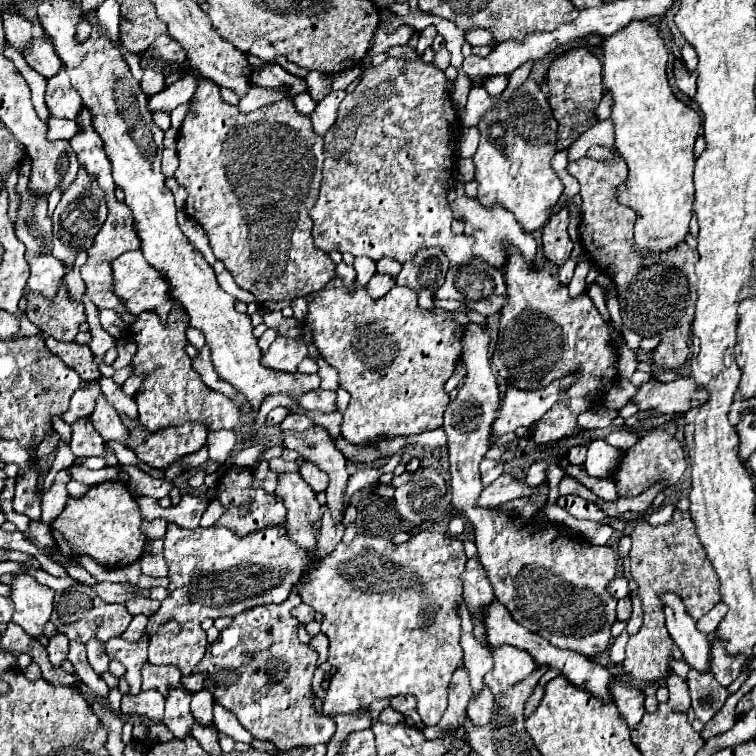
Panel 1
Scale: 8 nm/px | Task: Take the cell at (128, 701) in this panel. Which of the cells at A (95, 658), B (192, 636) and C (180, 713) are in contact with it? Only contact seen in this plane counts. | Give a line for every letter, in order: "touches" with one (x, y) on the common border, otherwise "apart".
A: apart
B: apart
C: touches (164, 709)

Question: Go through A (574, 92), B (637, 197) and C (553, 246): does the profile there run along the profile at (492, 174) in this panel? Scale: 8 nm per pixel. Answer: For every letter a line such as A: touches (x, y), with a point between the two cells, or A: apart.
A: touches (554, 118)
B: apart
C: touches (548, 219)

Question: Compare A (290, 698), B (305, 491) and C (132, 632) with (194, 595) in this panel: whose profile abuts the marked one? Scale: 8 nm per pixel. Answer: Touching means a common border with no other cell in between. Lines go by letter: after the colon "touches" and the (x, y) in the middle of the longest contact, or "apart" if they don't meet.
A: touches (289, 592)
B: touches (295, 544)
C: touches (146, 625)

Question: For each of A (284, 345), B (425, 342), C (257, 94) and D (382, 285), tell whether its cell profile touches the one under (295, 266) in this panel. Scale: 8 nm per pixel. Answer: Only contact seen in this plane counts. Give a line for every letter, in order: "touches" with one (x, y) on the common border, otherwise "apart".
A: apart
B: touches (325, 286)
C: touches (258, 107)
D: apart

